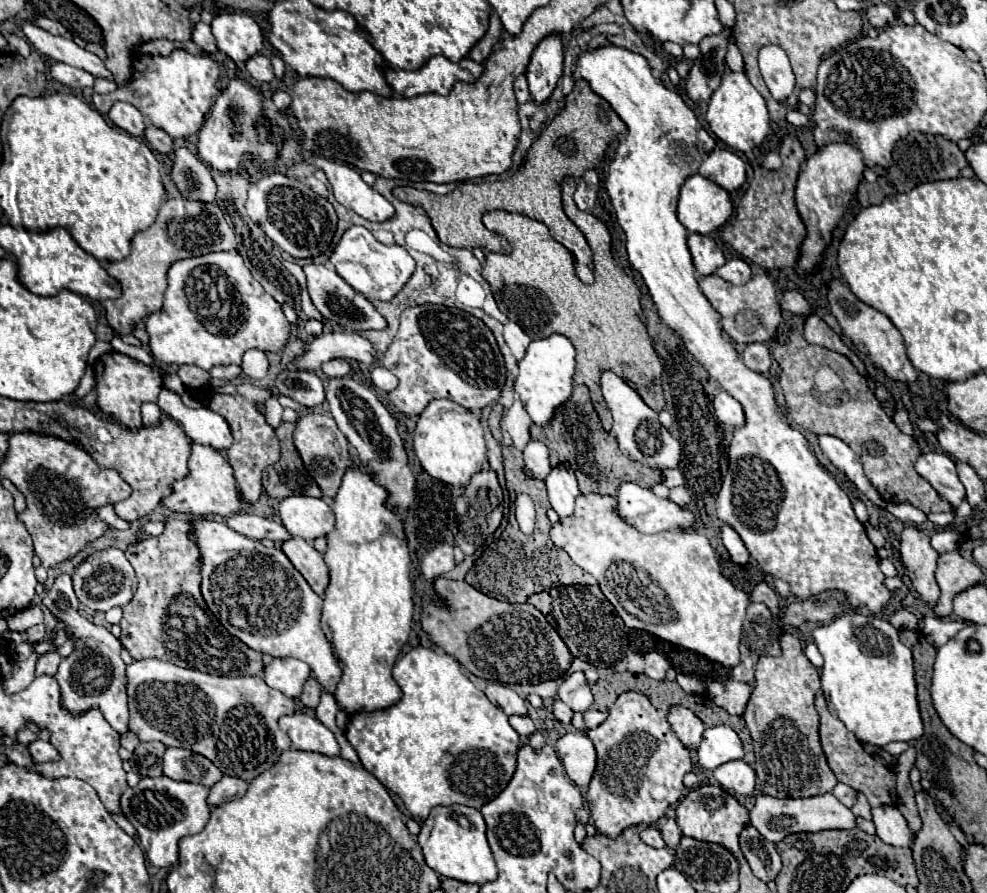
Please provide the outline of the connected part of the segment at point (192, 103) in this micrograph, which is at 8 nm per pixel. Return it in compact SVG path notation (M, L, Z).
M173 50L169 56L133 56L133 76L125 88L117 88L111 94L93 94L93 106L107 114L111 104L125 100L137 106L155 126L163 128L171 138L189 138L201 128L205 114L209 112L217 90L219 66L217 62L203 54L193 56L185 50Z

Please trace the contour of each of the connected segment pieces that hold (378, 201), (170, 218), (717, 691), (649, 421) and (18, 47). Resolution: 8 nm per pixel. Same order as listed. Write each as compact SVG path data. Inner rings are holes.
M313 156L311 164L325 172L327 180L333 186L337 202L343 204L345 208L351 208L353 212L371 222L385 222L395 214L393 204L377 190L373 190L369 184L365 184L359 172L353 170L351 166L337 164L321 156Z
M183 196L169 198L163 202L155 222L145 230L137 232L131 242L131 254L121 262L107 262L103 268L109 276L119 282L121 296L115 300L101 300L107 322L115 334L133 334L133 328L145 316L157 312L163 306L163 294L167 288L167 268L179 258L201 256L215 250L229 250L235 244L231 228L225 224L223 212L217 204L191 202Z
M727 680L727 682L711 682L707 686L709 698L721 706L723 710L727 710L733 716L743 716L747 700L751 698L753 692L753 682L751 684L743 684L743 682L735 682L735 680Z
M605 370L601 374L601 390L611 414L613 414L613 436L619 442L619 448L625 456L651 466L651 468L679 468L679 460L681 460L681 442L675 438L675 446L667 446L663 440L663 424L659 422L659 416L653 408L649 408L643 398L615 372Z
M11 34L7 38L7 41L11 53L19 54L23 57L27 57L31 53L31 46L24 37L20 37L16 34Z

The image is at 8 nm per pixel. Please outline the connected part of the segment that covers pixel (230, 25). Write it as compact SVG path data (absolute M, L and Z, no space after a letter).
M245 12L217 14L211 22L217 48L235 62L245 62L263 48L263 32L259 24Z

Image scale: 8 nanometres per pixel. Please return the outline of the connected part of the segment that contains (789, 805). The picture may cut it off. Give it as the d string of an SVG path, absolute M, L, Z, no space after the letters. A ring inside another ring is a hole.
M821 794L821 796L811 796L811 798L773 798L773 796L757 796L755 806L749 814L749 824L769 842L777 844L789 834L795 832L819 832L819 830L831 830L831 828L853 828L855 826L855 816L853 812L843 806L833 794Z

